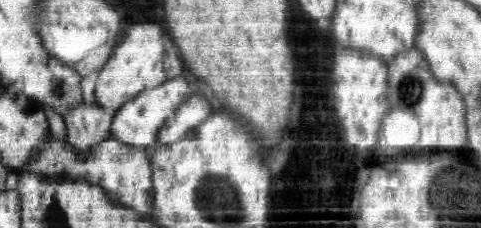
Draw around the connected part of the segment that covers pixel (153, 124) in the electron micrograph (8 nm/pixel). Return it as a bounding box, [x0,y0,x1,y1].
[111,77,193,150]

